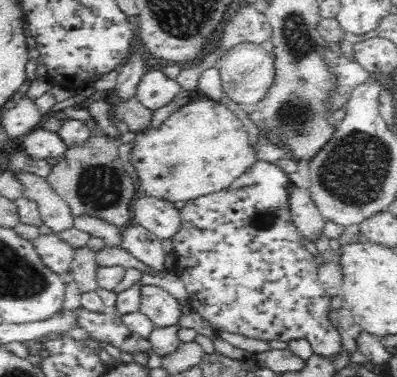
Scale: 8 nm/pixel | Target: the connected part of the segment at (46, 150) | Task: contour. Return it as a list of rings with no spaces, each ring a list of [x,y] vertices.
[[[38,126],[30,131],[20,142],[22,151],[34,158],[56,158],[65,151],[64,139],[59,133],[52,130],[44,130]]]

